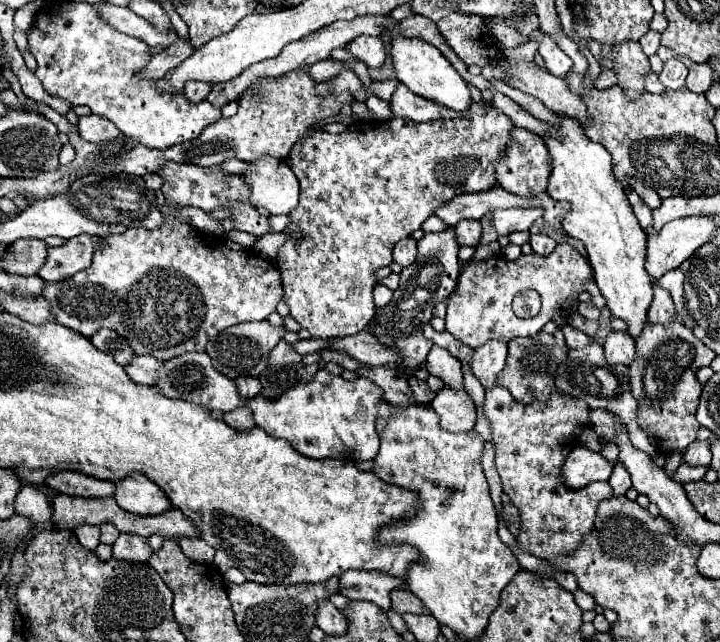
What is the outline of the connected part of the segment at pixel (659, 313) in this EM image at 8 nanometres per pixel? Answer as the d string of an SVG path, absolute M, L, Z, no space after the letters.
M653 280L653 302L649 306L647 320L653 324L655 322L669 322L669 320L673 320L673 316L675 316L675 306L673 306L669 292Z

